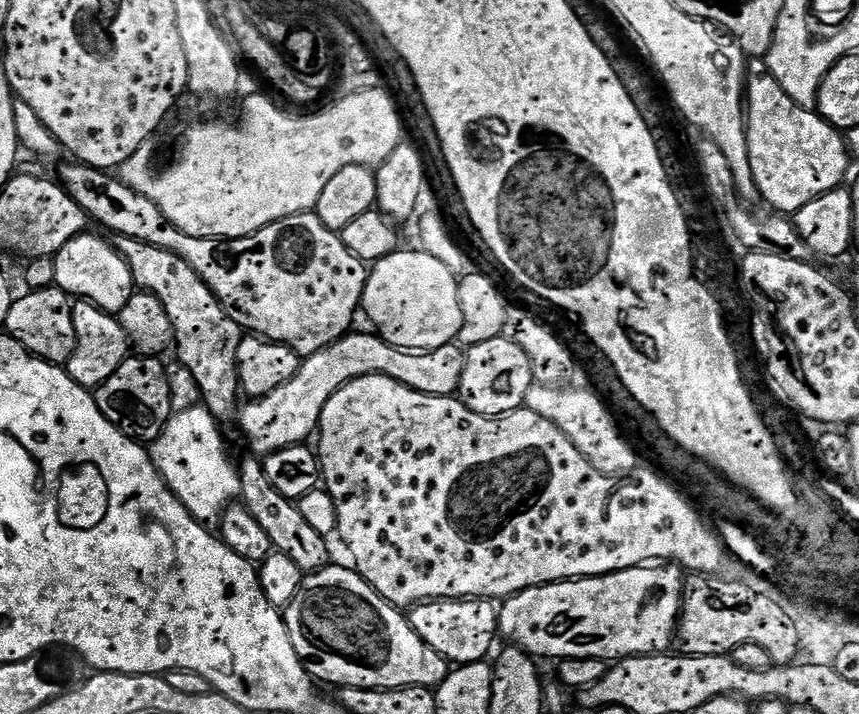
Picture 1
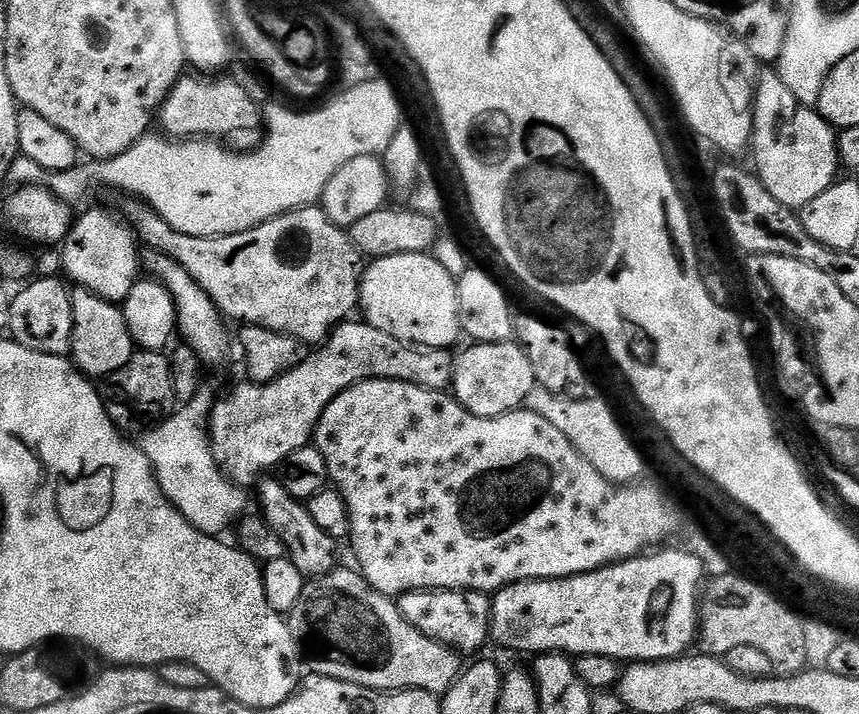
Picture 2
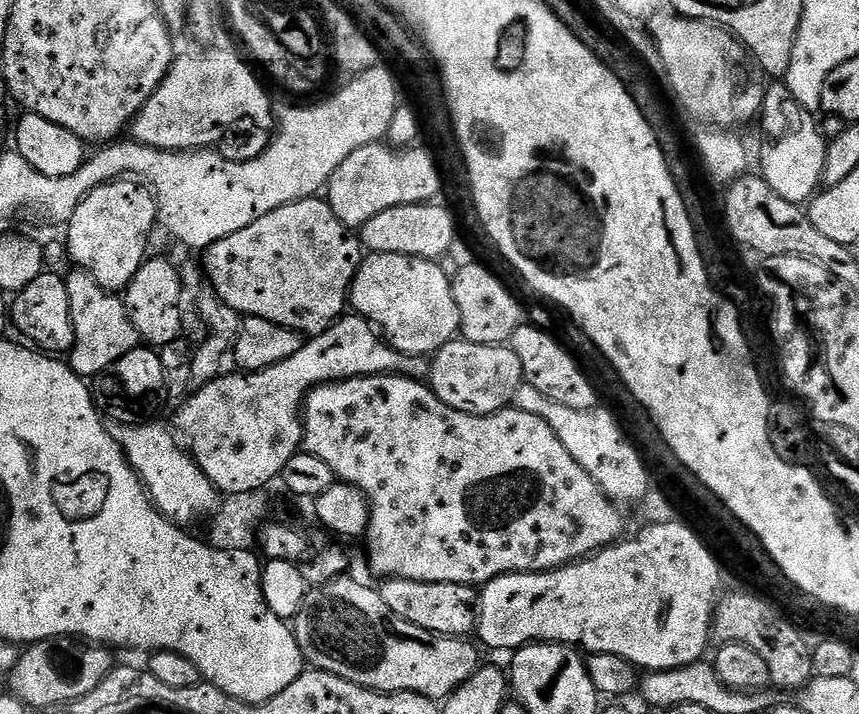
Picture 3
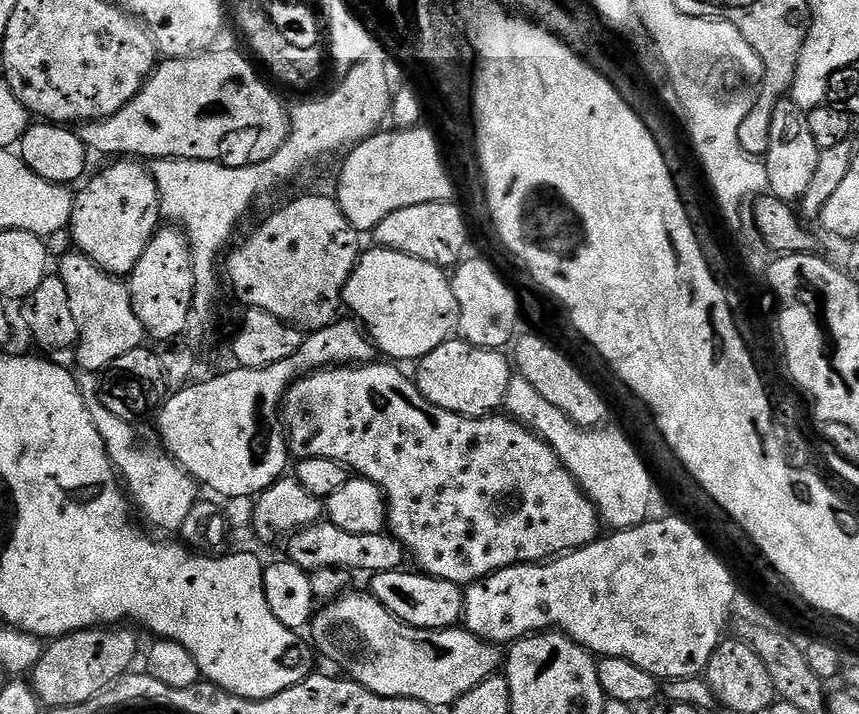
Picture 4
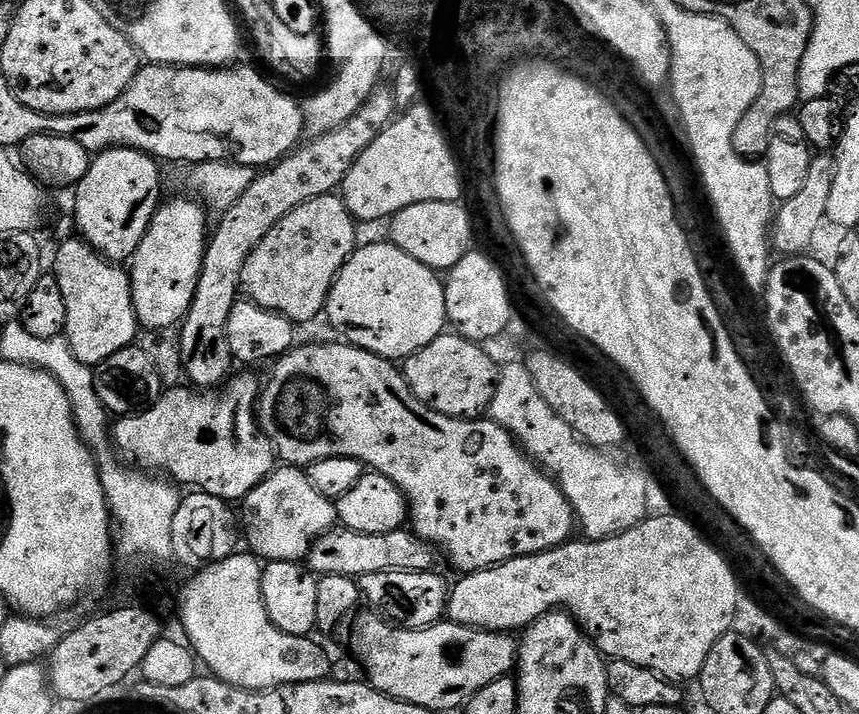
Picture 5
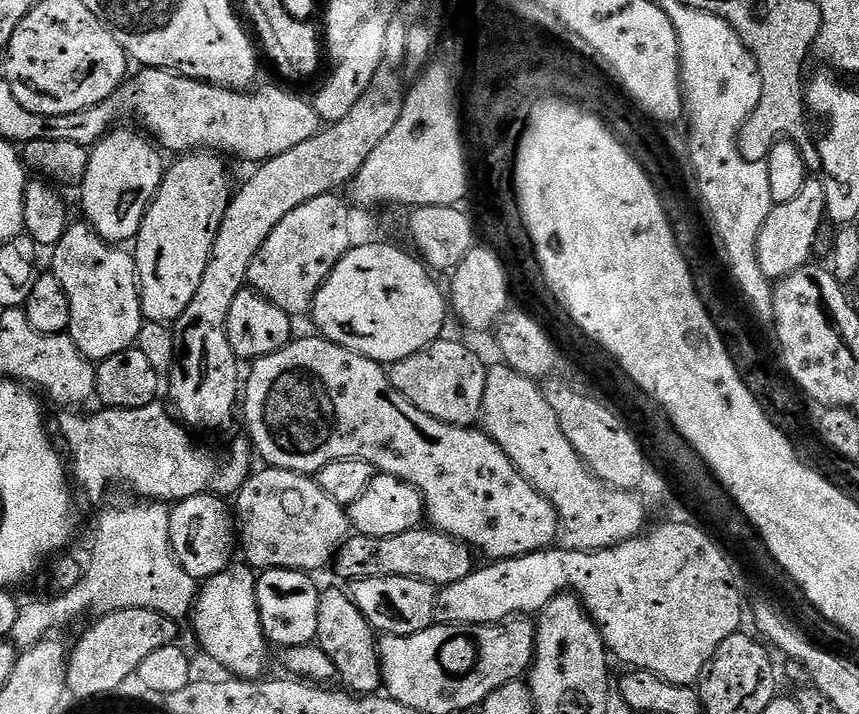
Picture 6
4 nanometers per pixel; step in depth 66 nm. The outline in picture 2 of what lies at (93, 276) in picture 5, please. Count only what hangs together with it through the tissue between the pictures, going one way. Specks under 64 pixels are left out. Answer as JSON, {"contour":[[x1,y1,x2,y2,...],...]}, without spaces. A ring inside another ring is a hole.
{"contour":[[77,287,72,294,72,309,74,334,71,363,89,378,103,378,122,370,122,366,126,366,134,355,132,335,126,326,123,307,98,298,98,294,87,292,85,288]]}

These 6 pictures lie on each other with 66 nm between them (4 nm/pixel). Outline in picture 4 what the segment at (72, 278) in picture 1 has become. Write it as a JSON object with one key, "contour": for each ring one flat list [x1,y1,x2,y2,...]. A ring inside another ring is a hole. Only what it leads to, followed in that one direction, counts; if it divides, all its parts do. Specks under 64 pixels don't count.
{"contour":[[120,158,109,164,112,165,102,169,81,192,75,193,70,227,75,251,90,258,103,272,124,278,132,273,134,266,138,266,142,254,146,254,146,246,161,227,160,195,156,179,143,163,132,158]]}

